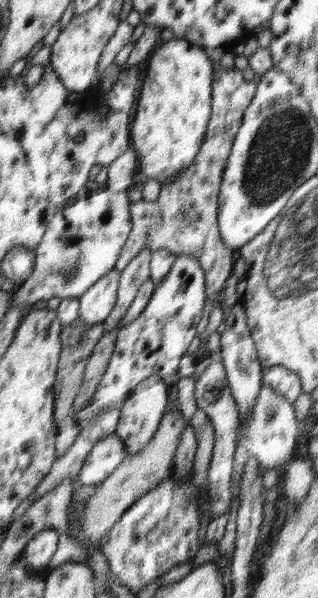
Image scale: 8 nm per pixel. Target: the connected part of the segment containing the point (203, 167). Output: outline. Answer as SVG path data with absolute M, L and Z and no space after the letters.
M234 66L228 70L220 67L215 73L212 82L211 116L207 123L205 138L194 158L194 163L182 170L175 178L170 178L161 183L159 196L154 201L140 200L131 202L129 212L132 231L122 249L122 253L115 264L115 269L122 272L138 253L146 248L154 254L157 250L168 249L175 258L180 256L192 256L198 260L198 264L204 269L205 286L208 299L216 300L225 289L226 280L232 276L235 249L227 247L221 239L218 228L218 196L220 193L222 174L231 152L232 142L241 126L246 108L254 97L257 84L256 80L245 81L242 71Z

